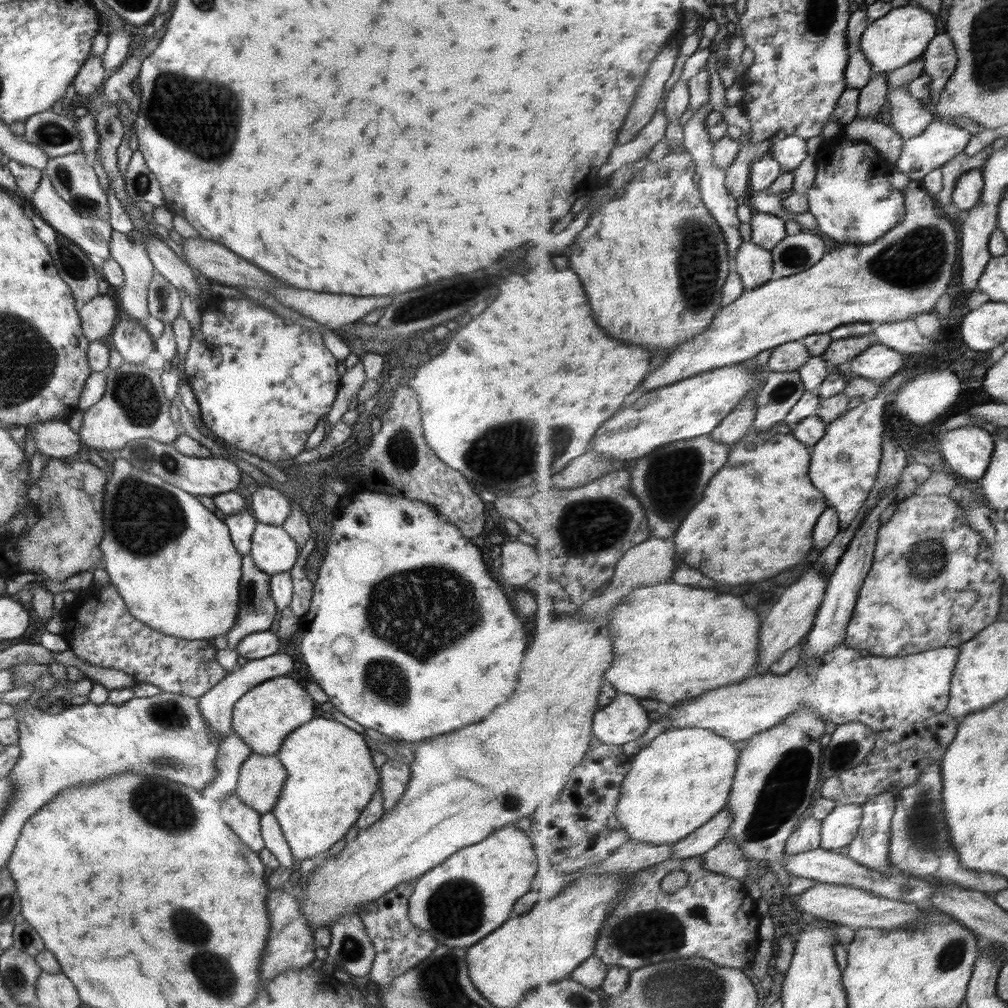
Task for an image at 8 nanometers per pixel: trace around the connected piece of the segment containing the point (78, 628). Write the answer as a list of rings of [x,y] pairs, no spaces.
[[[111,582],[109,585],[93,583],[88,589],[79,592],[72,607],[66,609],[62,617],[66,621],[66,628],[61,634],[68,641],[69,648],[74,651],[78,658],[82,658],[90,664],[102,666],[102,668],[122,670],[128,676],[132,676],[133,680],[154,684],[162,692],[199,699],[228,673],[216,661],[217,649],[211,640],[184,640],[149,628],[129,613],[126,603]]]

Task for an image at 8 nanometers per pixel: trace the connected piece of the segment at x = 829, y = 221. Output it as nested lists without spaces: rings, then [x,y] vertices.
[[[844,130],[834,140],[827,141],[825,149],[818,153],[817,179],[815,185],[808,192],[811,212],[817,216],[820,229],[832,238],[836,238],[844,244],[846,242],[870,244],[887,235],[907,218],[907,198],[903,190],[897,189],[888,176],[872,176],[870,172],[860,172],[862,168],[856,166],[858,160],[882,160],[882,158],[878,154],[878,149],[867,140],[854,141],[850,139]]]

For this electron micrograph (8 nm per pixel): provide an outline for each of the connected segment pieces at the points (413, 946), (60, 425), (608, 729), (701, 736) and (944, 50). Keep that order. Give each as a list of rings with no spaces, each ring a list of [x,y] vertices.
[[[411,881],[403,883],[398,884],[391,893],[384,894],[382,898],[365,904],[358,912],[375,950],[370,978],[379,986],[391,986],[395,976],[402,976],[408,970],[418,967],[439,945],[429,932],[418,928],[409,919],[408,899],[414,892],[415,884]]]
[[[66,420],[34,423],[26,428],[34,431],[37,452],[49,457],[72,457],[82,450],[79,434],[70,429]]]
[[[620,693],[618,698],[600,710],[595,718],[595,736],[606,744],[623,745],[646,735],[650,727],[650,711],[640,697]]]
[[[702,727],[670,729],[631,759],[634,767],[623,784],[617,820],[624,830],[630,832],[631,840],[656,846],[676,845],[703,828],[729,806],[740,759],[741,750],[736,746],[736,741],[720,736],[715,730]]]
[[[949,33],[939,34],[924,57],[925,72],[934,78],[932,90],[941,94],[947,90],[951,78],[959,68],[960,57],[955,40]]]

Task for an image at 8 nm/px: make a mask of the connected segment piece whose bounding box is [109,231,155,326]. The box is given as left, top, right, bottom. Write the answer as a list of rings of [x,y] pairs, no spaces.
[[[113,231],[109,244],[110,256],[121,266],[124,286],[120,287],[120,306],[142,326],[149,314],[147,294],[155,268],[148,256],[145,243]]]

